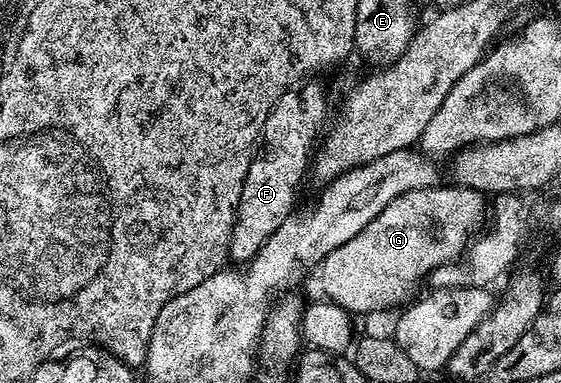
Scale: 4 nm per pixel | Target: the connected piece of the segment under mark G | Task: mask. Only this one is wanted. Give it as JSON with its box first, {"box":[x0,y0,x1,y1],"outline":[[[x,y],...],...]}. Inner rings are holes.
{"box":[320,186,487,314],"outline":[[[474,186],[438,187],[417,188],[405,192],[390,203],[376,219],[368,222],[368,226],[364,226],[364,230],[360,230],[356,238],[344,242],[344,246],[326,255],[320,271],[322,288],[326,291],[325,299],[329,303],[339,304],[351,314],[374,312],[377,308],[397,309],[415,295],[414,283],[417,280],[425,281],[431,272],[445,264],[455,263],[465,253],[472,237],[487,223],[487,197]]]}

